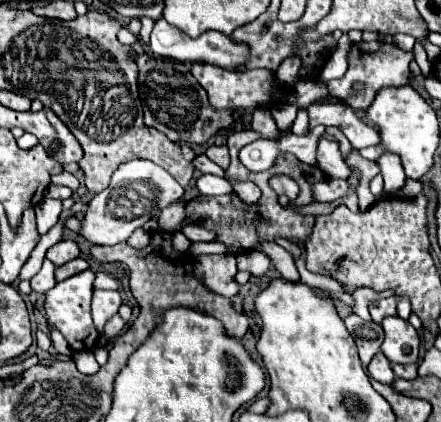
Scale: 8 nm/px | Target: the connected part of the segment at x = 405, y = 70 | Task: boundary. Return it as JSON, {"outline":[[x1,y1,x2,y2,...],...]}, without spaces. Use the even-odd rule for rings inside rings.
{"outline":[[375,42,375,44,353,44,351,54,349,54,349,70,341,80,331,80,327,82,329,94,331,96,339,96,343,98,353,110,365,110,373,96,377,94,377,90,385,88,385,86,405,86,407,84,407,76,409,76,409,62,413,60,413,52,405,52,395,44,389,42],[355,82,363,82,365,88,361,92,353,92,353,84]]}

